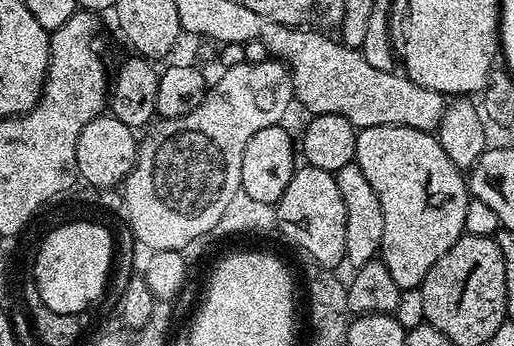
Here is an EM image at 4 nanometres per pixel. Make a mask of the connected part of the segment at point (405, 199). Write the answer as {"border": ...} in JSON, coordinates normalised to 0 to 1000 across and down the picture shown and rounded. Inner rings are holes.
{"border":[[[718,364],[696,373],[689,471],[702,480],[749,618],[749,688],[741,731],[745,766],[780,838],[817,829],[835,780],[842,780],[854,749],[905,679],[901,656],[912,532],[903,500],[881,480],[881,468],[874,468],[874,445],[858,434],[852,390],[804,376],[796,364]]]}

